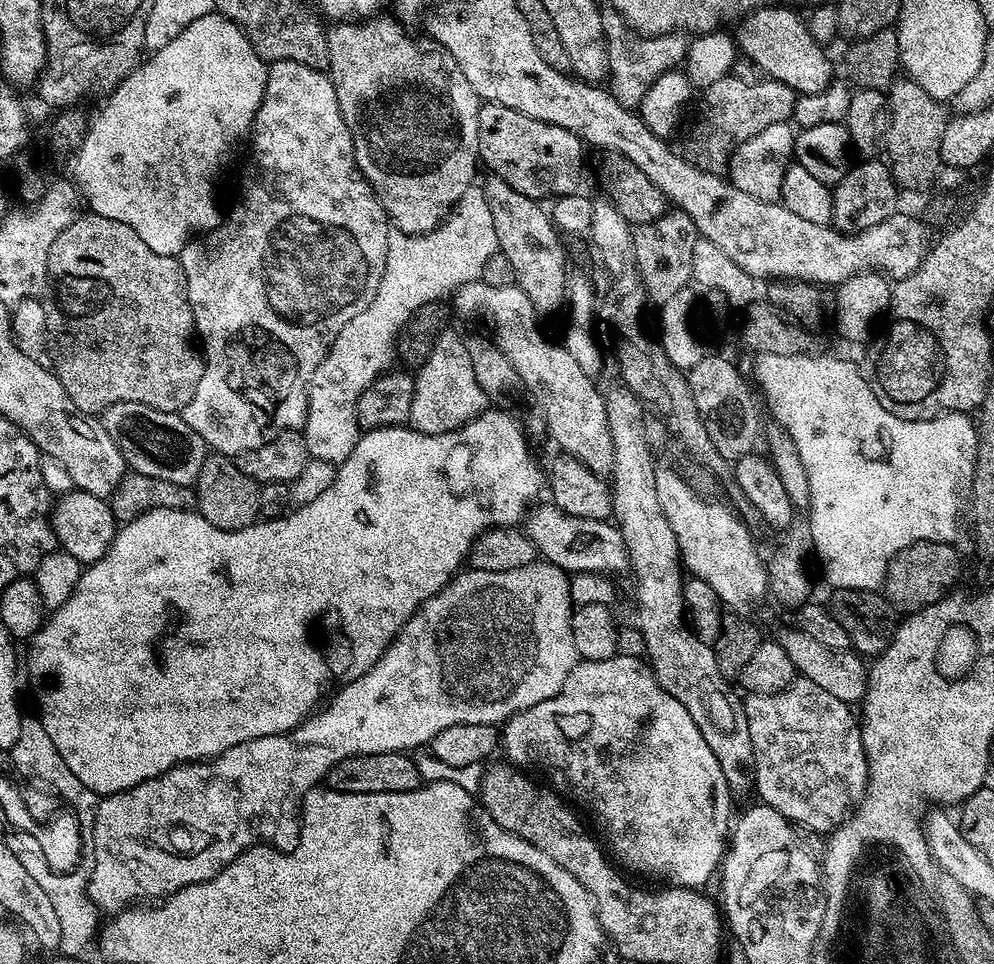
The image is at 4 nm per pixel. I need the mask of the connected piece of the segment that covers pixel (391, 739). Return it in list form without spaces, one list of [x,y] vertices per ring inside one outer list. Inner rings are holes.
[[[543,558],[537,559],[530,566],[522,566],[505,572],[468,570],[463,574],[457,574],[452,577],[452,580],[441,592],[434,594],[422,607],[417,608],[416,613],[404,623],[404,627],[397,632],[396,639],[385,648],[384,653],[380,655],[380,661],[369,672],[365,672],[356,680],[347,681],[337,691],[341,692],[328,705],[325,703],[319,711],[309,716],[296,728],[292,728],[289,732],[279,732],[273,736],[247,740],[238,746],[230,746],[230,750],[212,757],[211,760],[177,764],[170,771],[164,772],[160,776],[154,776],[150,780],[144,780],[141,784],[135,784],[133,788],[127,788],[125,792],[105,795],[95,807],[96,821],[92,824],[96,858],[92,861],[92,870],[86,889],[86,895],[92,899],[93,905],[91,904],[91,907],[101,913],[103,913],[102,911],[120,912],[127,904],[132,904],[135,900],[144,900],[147,896],[167,898],[180,888],[191,884],[201,884],[214,878],[222,869],[230,866],[230,862],[234,862],[234,858],[238,858],[247,848],[268,838],[264,836],[271,834],[276,820],[290,815],[291,812],[293,815],[299,809],[304,795],[317,787],[327,777],[328,771],[335,764],[346,758],[382,752],[407,753],[412,750],[408,748],[420,748],[423,744],[425,747],[439,732],[450,726],[458,726],[459,724],[500,726],[507,722],[511,716],[526,711],[530,706],[538,706],[538,702],[546,702],[546,698],[554,698],[554,694],[558,694],[562,690],[566,678],[576,669],[578,663],[573,628],[574,601],[569,579],[569,573],[554,564],[549,564]]]

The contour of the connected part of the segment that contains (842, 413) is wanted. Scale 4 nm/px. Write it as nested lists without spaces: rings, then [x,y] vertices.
[[[766,354],[757,355],[756,380],[764,391],[764,400],[772,411],[772,416],[777,425],[787,432],[794,446],[797,447],[799,458],[809,476],[809,500],[807,502],[806,517],[810,524],[816,524],[816,537],[820,544],[844,544],[844,556],[852,556],[848,564],[856,564],[856,568],[848,568],[848,572],[876,572],[876,580],[884,583],[884,576],[888,572],[888,565],[895,561],[896,556],[911,544],[919,540],[951,541],[956,532],[956,487],[960,484],[960,476],[971,477],[973,468],[976,467],[976,433],[977,425],[971,415],[963,412],[949,412],[936,414],[931,418],[915,418],[916,420],[903,420],[891,412],[889,405],[877,393],[872,393],[870,385],[864,381],[860,368],[850,361],[838,361],[832,355],[823,354]]]

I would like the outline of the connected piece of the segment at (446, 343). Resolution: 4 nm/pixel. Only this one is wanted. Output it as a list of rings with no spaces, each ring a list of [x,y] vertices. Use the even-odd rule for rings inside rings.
[[[451,330],[441,332],[428,359],[419,365],[414,376],[416,397],[412,403],[410,424],[415,431],[426,436],[441,436],[443,432],[463,428],[490,404],[488,394],[482,390],[478,378],[474,378],[474,366],[470,366],[470,358],[457,340],[456,344],[452,344],[455,340],[456,336]]]

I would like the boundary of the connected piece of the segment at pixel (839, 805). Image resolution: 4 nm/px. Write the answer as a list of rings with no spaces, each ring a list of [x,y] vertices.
[[[797,678],[792,681],[788,687],[778,690],[774,694],[758,694],[749,691],[742,700],[742,707],[746,714],[746,726],[750,728],[750,742],[754,746],[754,792],[760,795],[759,799],[767,804],[769,808],[774,809],[778,814],[782,814],[793,825],[809,827],[810,830],[819,834],[828,834],[833,829],[839,828],[849,816],[853,814],[854,809],[863,799],[865,788],[868,784],[868,759],[864,753],[864,743],[860,737],[860,724],[852,717],[853,710],[847,703],[839,701],[829,691],[824,690],[815,682],[805,678]]]

